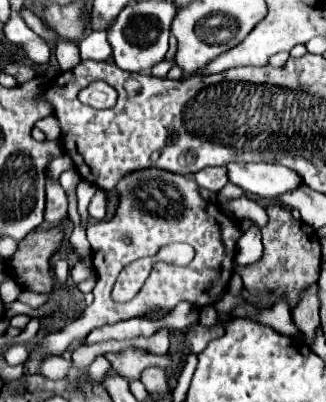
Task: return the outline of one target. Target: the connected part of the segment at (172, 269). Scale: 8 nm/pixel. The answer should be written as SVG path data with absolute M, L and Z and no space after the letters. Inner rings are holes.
M138 169L126 177L122 177L116 185L118 191L118 209L110 221L96 221L86 229L88 241L92 245L94 269L96 269L96 287L92 289L94 303L84 309L82 317L76 317L62 331L46 335L38 347L28 355L24 363L24 375L38 375L44 359L62 355L72 343L84 341L86 335L102 325L114 325L118 321L126 321L132 317L142 317L150 311L158 309L174 309L178 303L186 301L198 309L206 305L214 305L228 289L228 281L234 273L232 255L238 239L244 231L238 223L228 217L220 205L216 203L216 211L208 211L210 203L200 197L198 183L178 173L170 173L164 169ZM124 237L130 239L132 245L124 245ZM170 243L188 243L194 247L196 257L186 267L176 267L170 263L158 261L144 283L142 291L128 303L114 303L110 291L116 283L118 273L140 257L152 257L158 253L162 245Z

